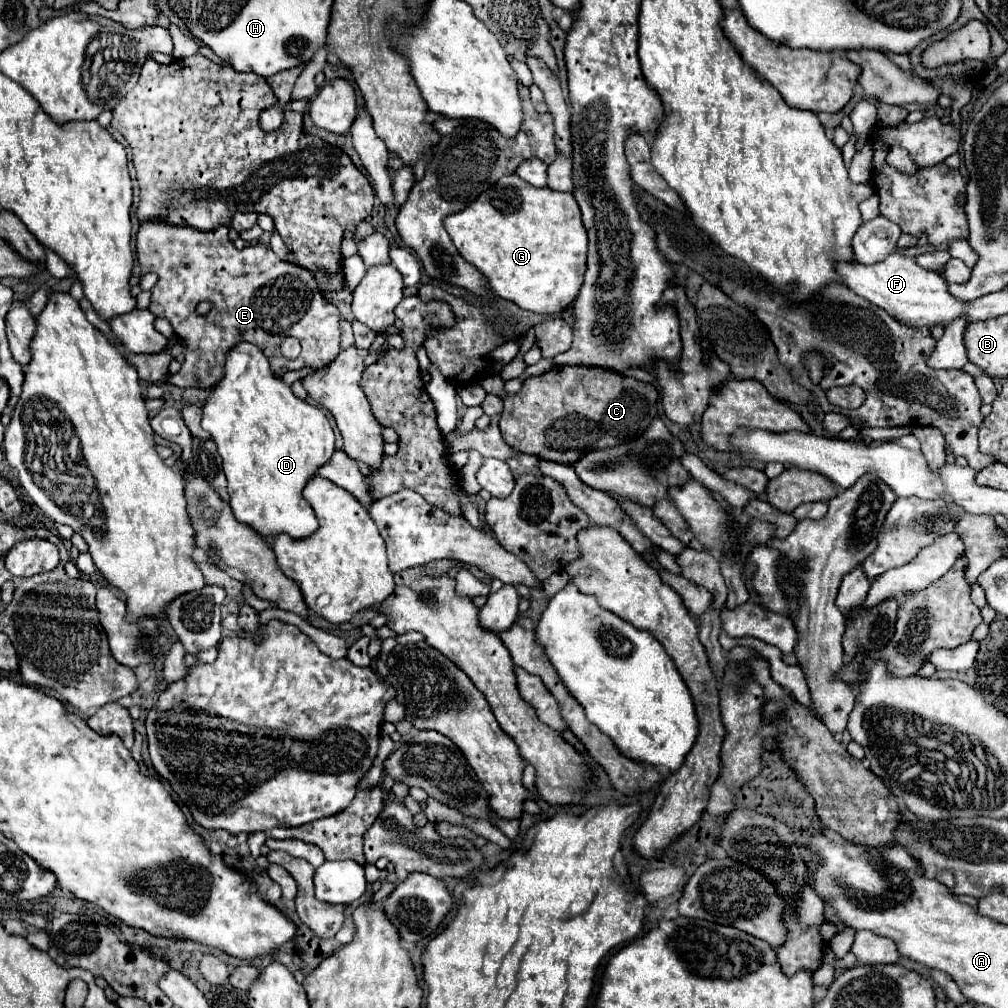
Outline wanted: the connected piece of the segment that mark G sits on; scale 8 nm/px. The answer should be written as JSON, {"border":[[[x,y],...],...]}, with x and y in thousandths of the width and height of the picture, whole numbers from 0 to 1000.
{"border":[[[501,174],[493,184],[475,193],[463,207],[441,217],[443,231],[461,259],[479,269],[487,289],[517,307],[547,313],[561,309],[574,293],[582,257],[582,229],[576,221],[576,209],[566,191],[549,189],[545,186],[529,186],[513,174]]]}

